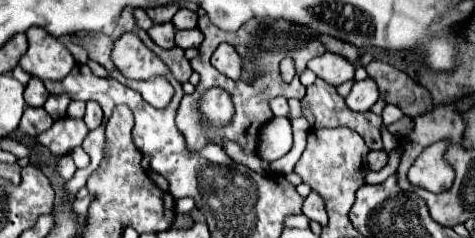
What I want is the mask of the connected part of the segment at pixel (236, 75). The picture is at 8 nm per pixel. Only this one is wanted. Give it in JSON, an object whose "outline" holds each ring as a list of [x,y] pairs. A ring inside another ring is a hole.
{"outline":[[[221,44],[215,50],[211,62],[219,72],[227,74],[227,78],[231,78],[231,80],[239,80],[241,78],[243,58],[237,54],[237,50],[231,44]]]}

